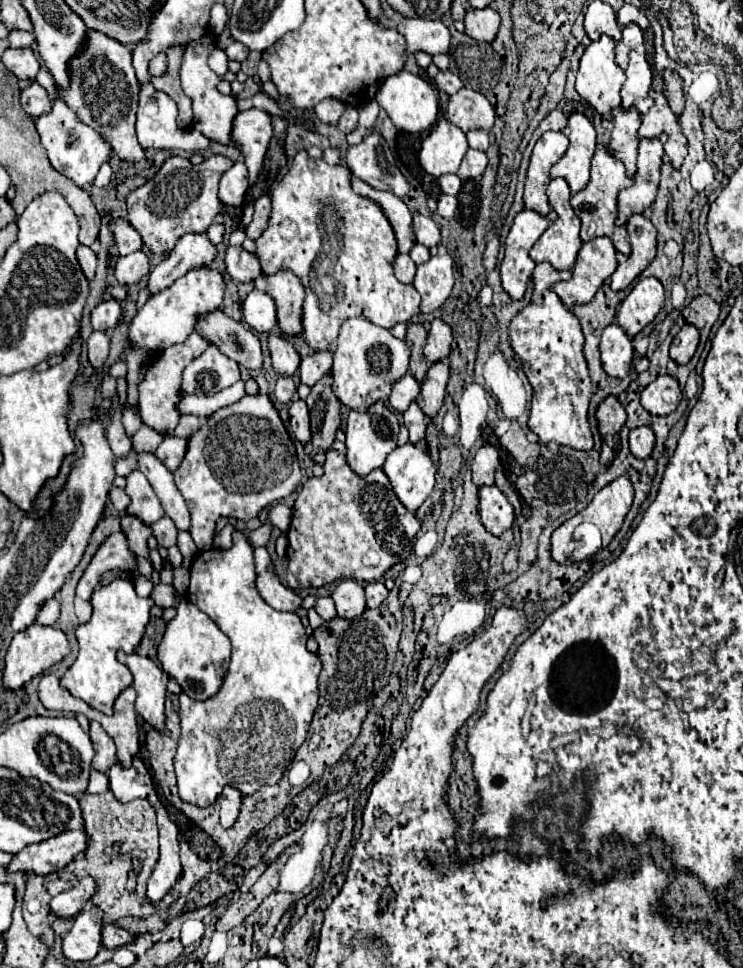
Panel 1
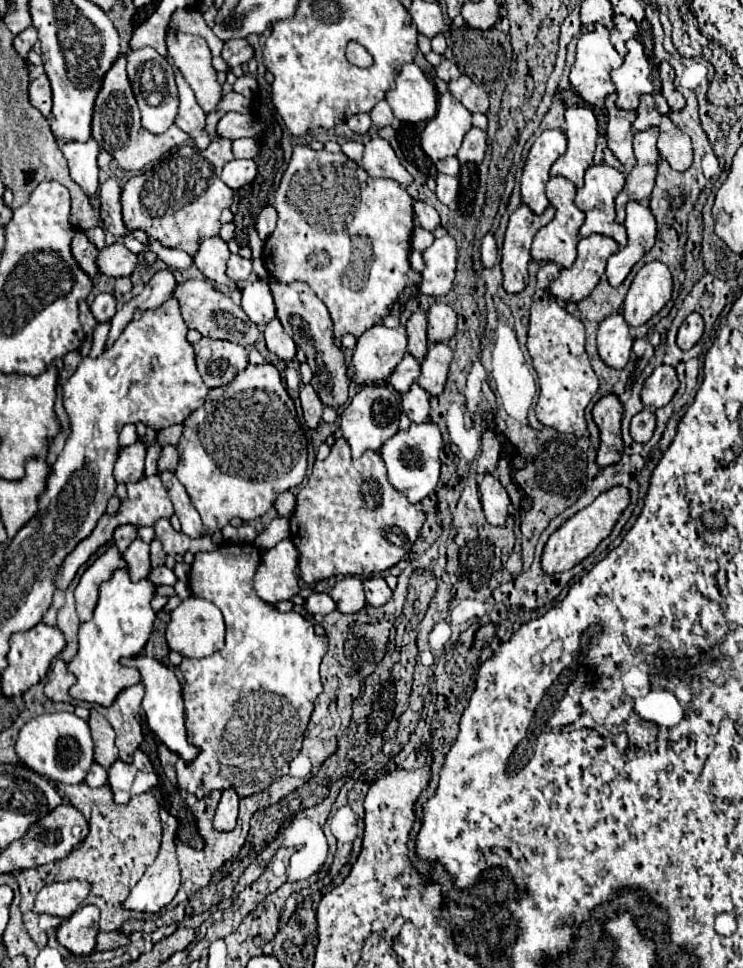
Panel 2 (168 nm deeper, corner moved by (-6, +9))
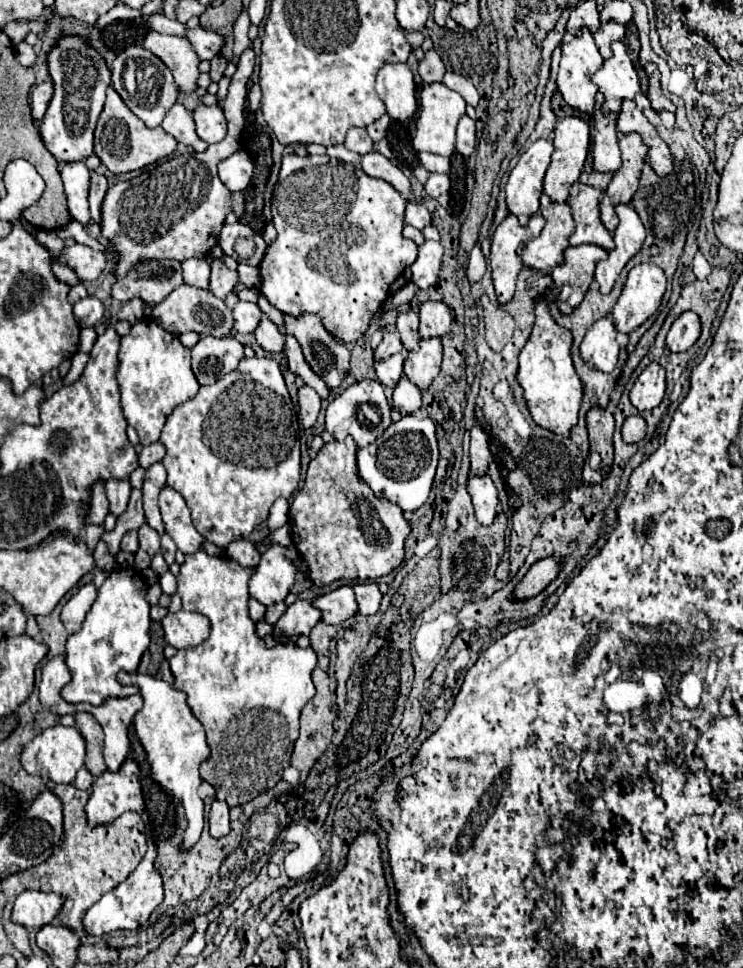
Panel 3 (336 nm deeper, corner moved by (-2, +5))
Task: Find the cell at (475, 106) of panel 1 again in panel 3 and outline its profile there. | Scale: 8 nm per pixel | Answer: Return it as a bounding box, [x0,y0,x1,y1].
[443,71,481,107]

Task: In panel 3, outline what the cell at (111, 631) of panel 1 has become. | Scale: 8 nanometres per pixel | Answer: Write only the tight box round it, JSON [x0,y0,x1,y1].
[61,569,151,705]

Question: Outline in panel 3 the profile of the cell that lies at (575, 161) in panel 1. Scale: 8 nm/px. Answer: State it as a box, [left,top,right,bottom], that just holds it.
[543,117,589,201]

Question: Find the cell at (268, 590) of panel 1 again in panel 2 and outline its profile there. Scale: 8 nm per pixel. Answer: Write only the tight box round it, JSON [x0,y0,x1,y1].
[253,539,299,603]

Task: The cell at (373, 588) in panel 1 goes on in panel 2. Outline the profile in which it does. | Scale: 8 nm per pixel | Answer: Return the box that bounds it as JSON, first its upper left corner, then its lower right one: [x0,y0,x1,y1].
[363,577,391,607]

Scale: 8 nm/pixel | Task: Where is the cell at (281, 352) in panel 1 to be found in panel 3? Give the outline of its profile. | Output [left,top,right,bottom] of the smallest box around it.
[255,315,285,353]

